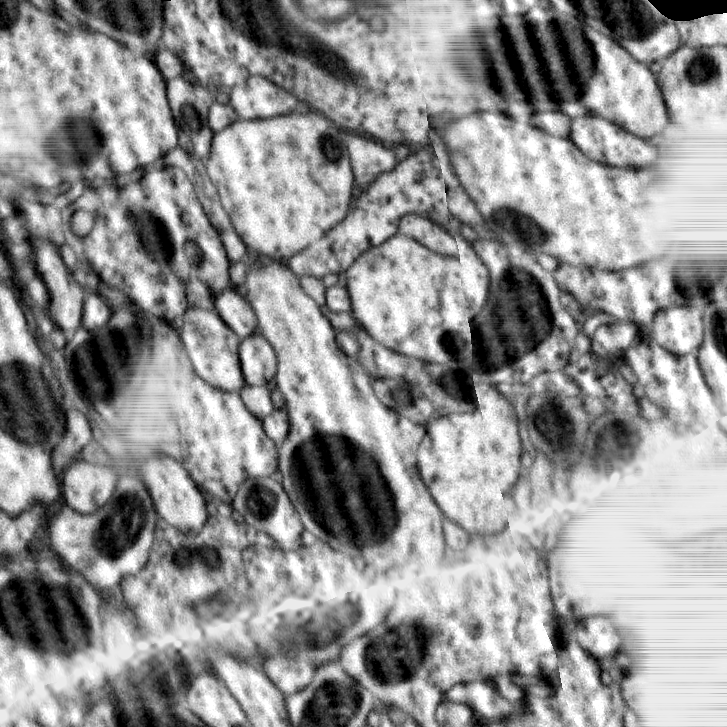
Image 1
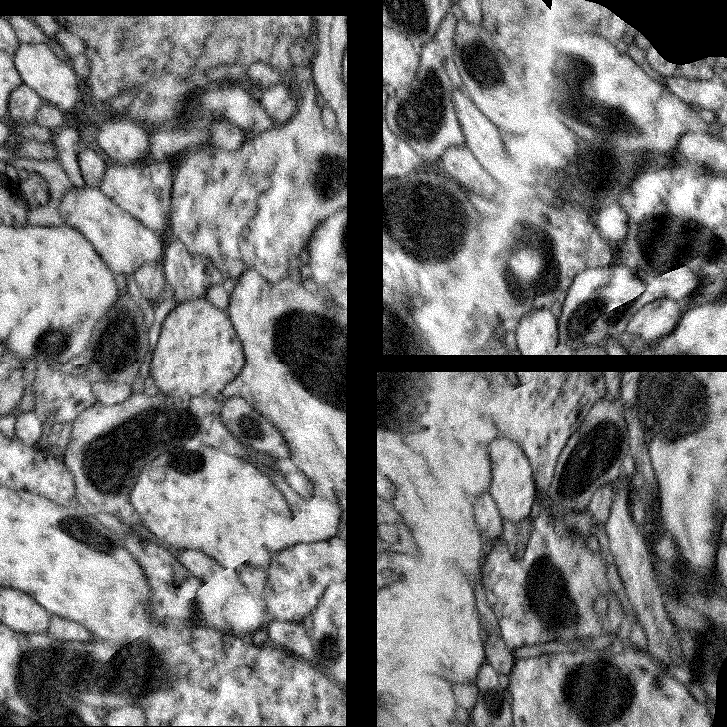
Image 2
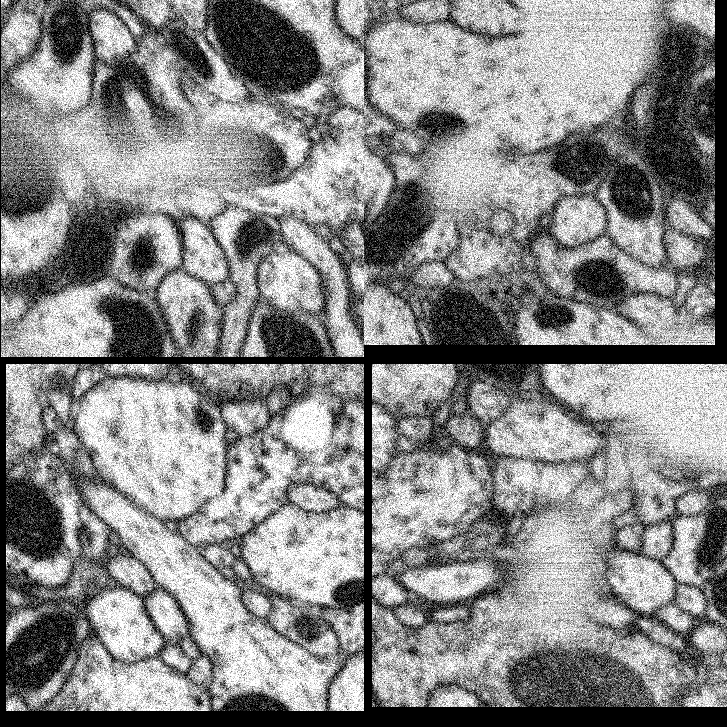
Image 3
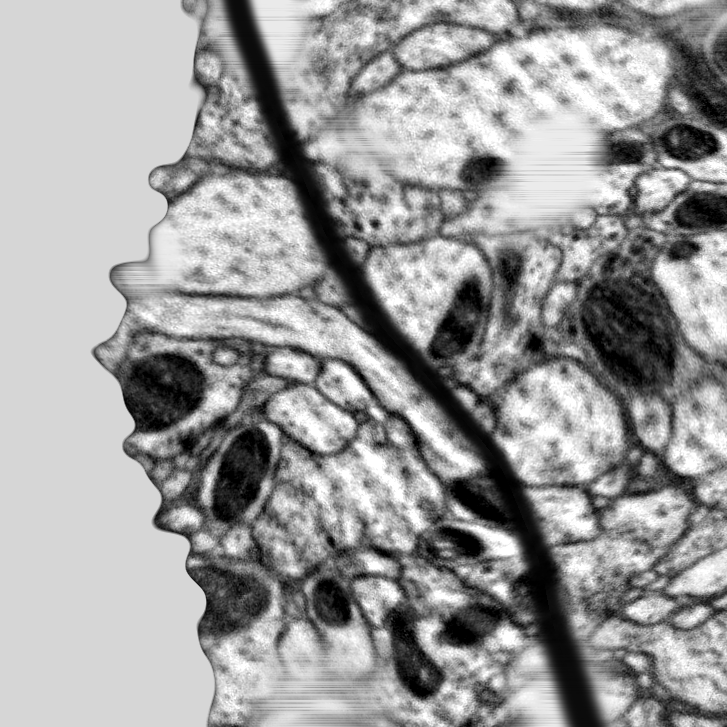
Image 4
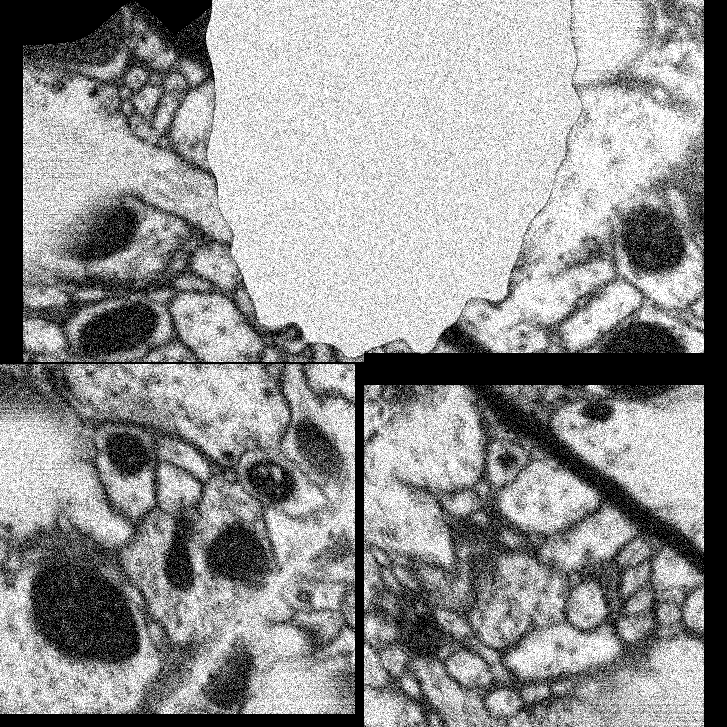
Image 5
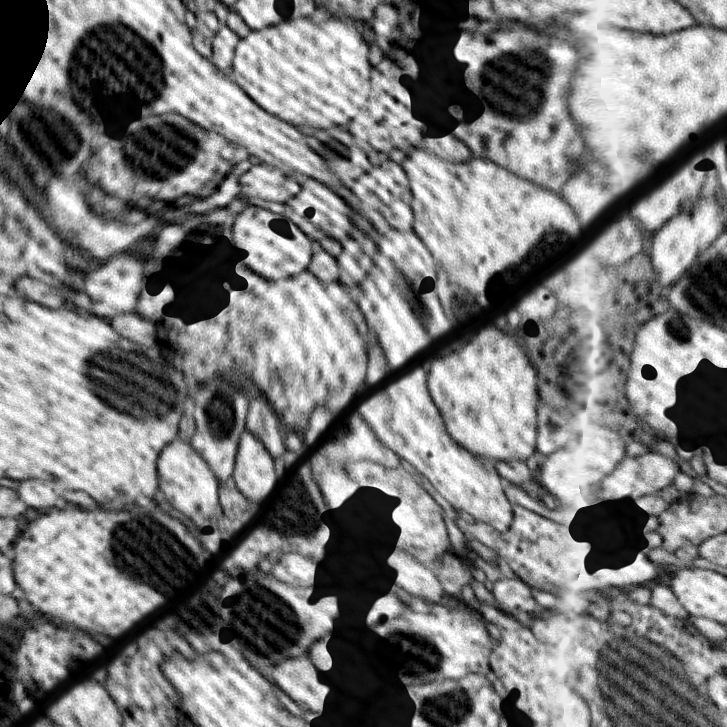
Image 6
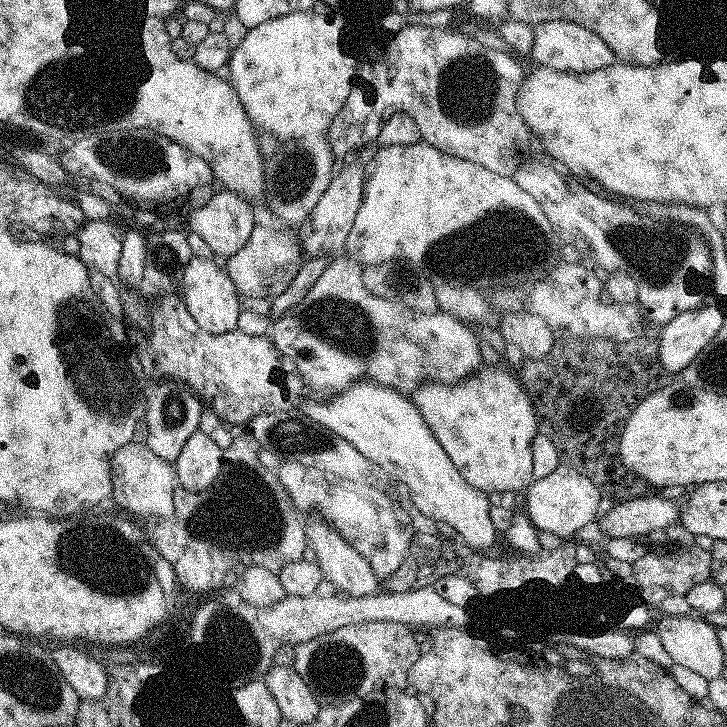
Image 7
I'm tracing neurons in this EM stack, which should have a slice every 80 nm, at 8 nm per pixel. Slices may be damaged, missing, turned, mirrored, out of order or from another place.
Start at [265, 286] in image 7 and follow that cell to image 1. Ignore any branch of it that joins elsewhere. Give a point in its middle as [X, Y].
[259, 363]

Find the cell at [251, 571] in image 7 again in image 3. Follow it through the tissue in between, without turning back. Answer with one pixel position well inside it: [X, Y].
[202, 201]

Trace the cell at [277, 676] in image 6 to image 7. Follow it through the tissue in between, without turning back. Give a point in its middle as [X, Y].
[255, 702]

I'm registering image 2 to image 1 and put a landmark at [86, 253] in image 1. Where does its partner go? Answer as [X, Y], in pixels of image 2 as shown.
[603, 568]

